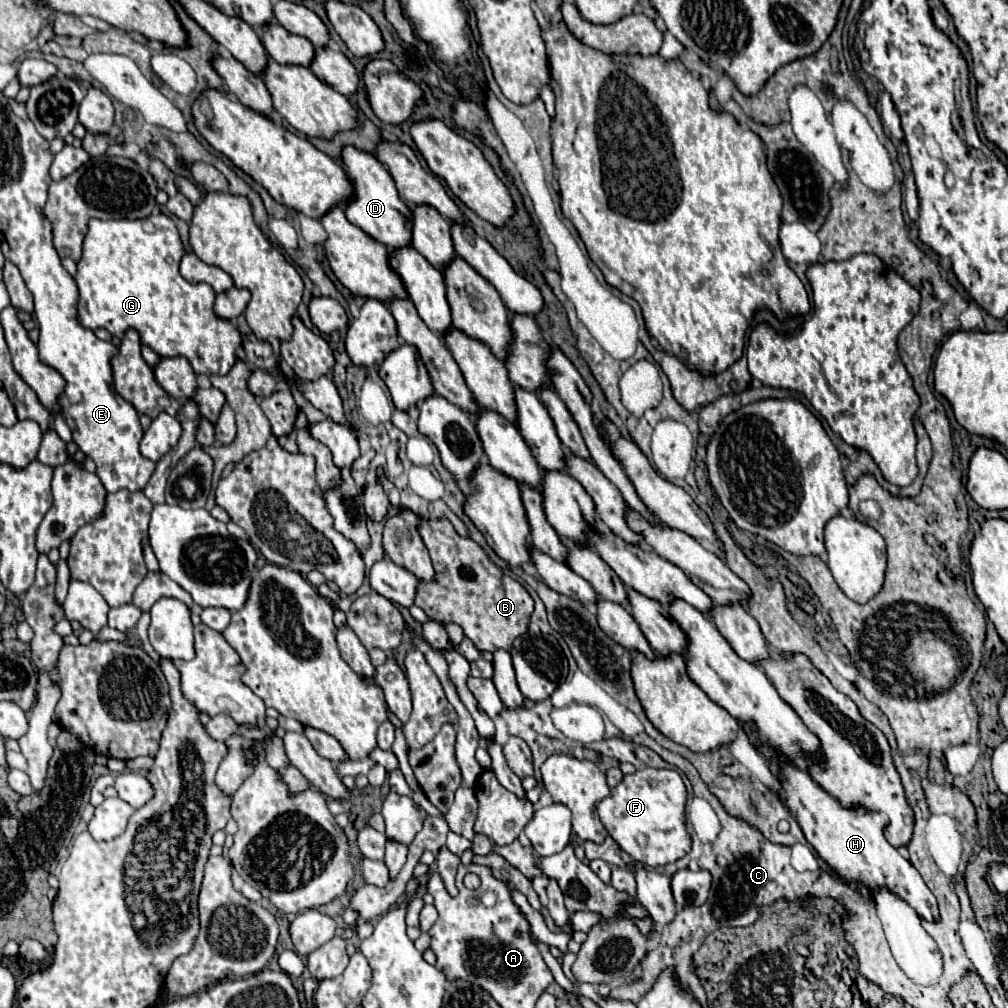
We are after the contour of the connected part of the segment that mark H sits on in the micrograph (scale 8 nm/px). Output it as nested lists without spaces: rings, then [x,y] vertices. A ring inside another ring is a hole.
[[[783,755],[773,757],[771,769],[775,779],[779,779],[779,785],[783,787],[777,797],[799,823],[805,839],[829,867],[833,867],[845,881],[857,881],[865,889],[885,887],[897,893],[917,911],[919,917],[927,921],[935,921],[939,917],[937,901],[927,889],[919,871],[883,837],[887,815],[883,815],[881,811],[871,811],[863,805],[843,807],[839,799],[823,791],[823,787],[819,787],[819,783],[815,783],[807,771],[803,771]]]

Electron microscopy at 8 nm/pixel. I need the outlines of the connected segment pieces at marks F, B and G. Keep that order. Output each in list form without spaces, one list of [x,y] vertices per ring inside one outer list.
[[[645,767],[633,775],[625,775],[623,781],[611,789],[597,813],[609,835],[617,845],[631,855],[633,861],[649,867],[667,865],[691,851],[691,835],[685,823],[687,789],[677,771]]]
[[[423,519],[419,533],[433,559],[435,581],[419,581],[415,605],[433,621],[459,625],[479,651],[509,651],[511,643],[527,633],[533,613],[533,599],[527,589],[489,563],[485,551],[471,537],[459,537],[447,519]]]
[[[163,213],[135,221],[91,219],[75,275],[79,287],[79,319],[87,329],[103,327],[115,337],[123,337],[127,329],[135,329],[141,335],[141,343],[149,345],[159,357],[187,357],[197,375],[227,375],[237,361],[241,333],[229,319],[215,315],[215,291],[211,285],[193,285],[179,275],[181,255],[183,245],[177,227]]]

